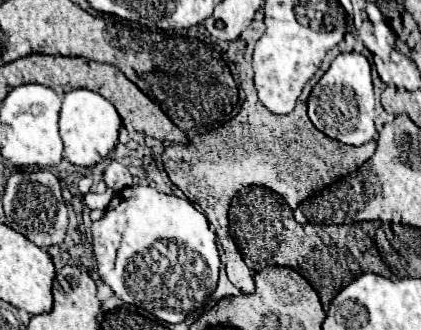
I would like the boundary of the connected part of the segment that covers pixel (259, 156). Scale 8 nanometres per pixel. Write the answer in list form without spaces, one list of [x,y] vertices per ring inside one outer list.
[[[253,21],[241,34],[241,38],[246,41],[246,48],[243,53],[239,53],[235,63],[239,83],[247,95],[241,105],[241,111],[219,129],[209,131],[205,135],[195,135],[185,145],[181,143],[169,145],[161,155],[163,167],[169,179],[173,181],[173,185],[177,185],[185,193],[185,197],[193,205],[197,205],[203,211],[203,215],[209,219],[223,247],[227,277],[243,293],[253,293],[255,283],[253,283],[251,269],[245,265],[241,253],[237,251],[237,245],[229,235],[228,211],[233,195],[241,187],[261,185],[279,193],[287,201],[287,205],[295,209],[301,201],[305,201],[315,191],[327,187],[329,183],[349,175],[359,165],[363,165],[373,155],[377,145],[375,141],[369,141],[361,147],[353,147],[329,139],[325,133],[317,131],[317,127],[309,121],[305,101],[297,101],[295,109],[283,117],[269,113],[261,105],[253,85],[252,55],[256,42],[265,30],[263,21]]]

